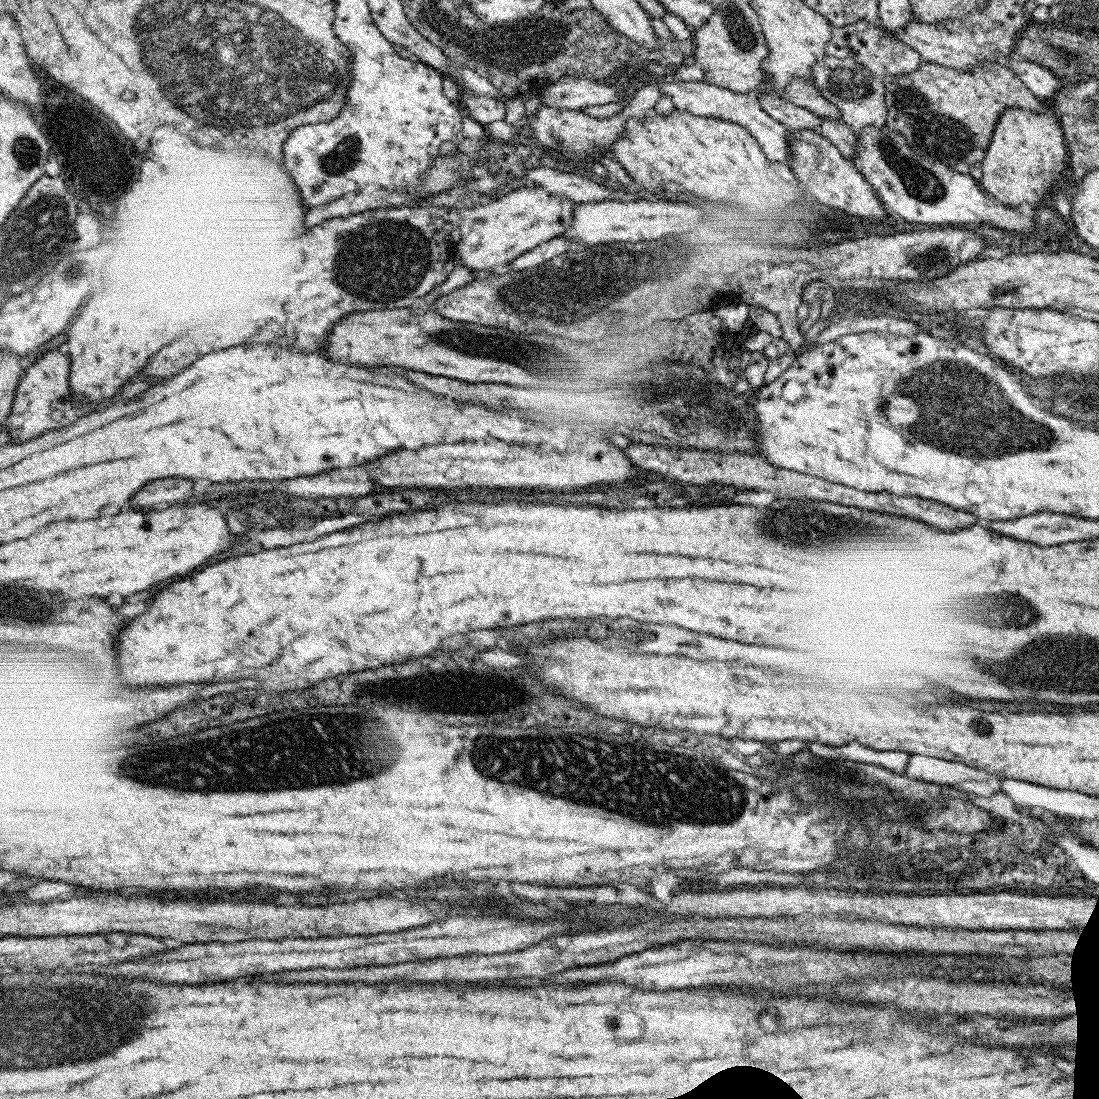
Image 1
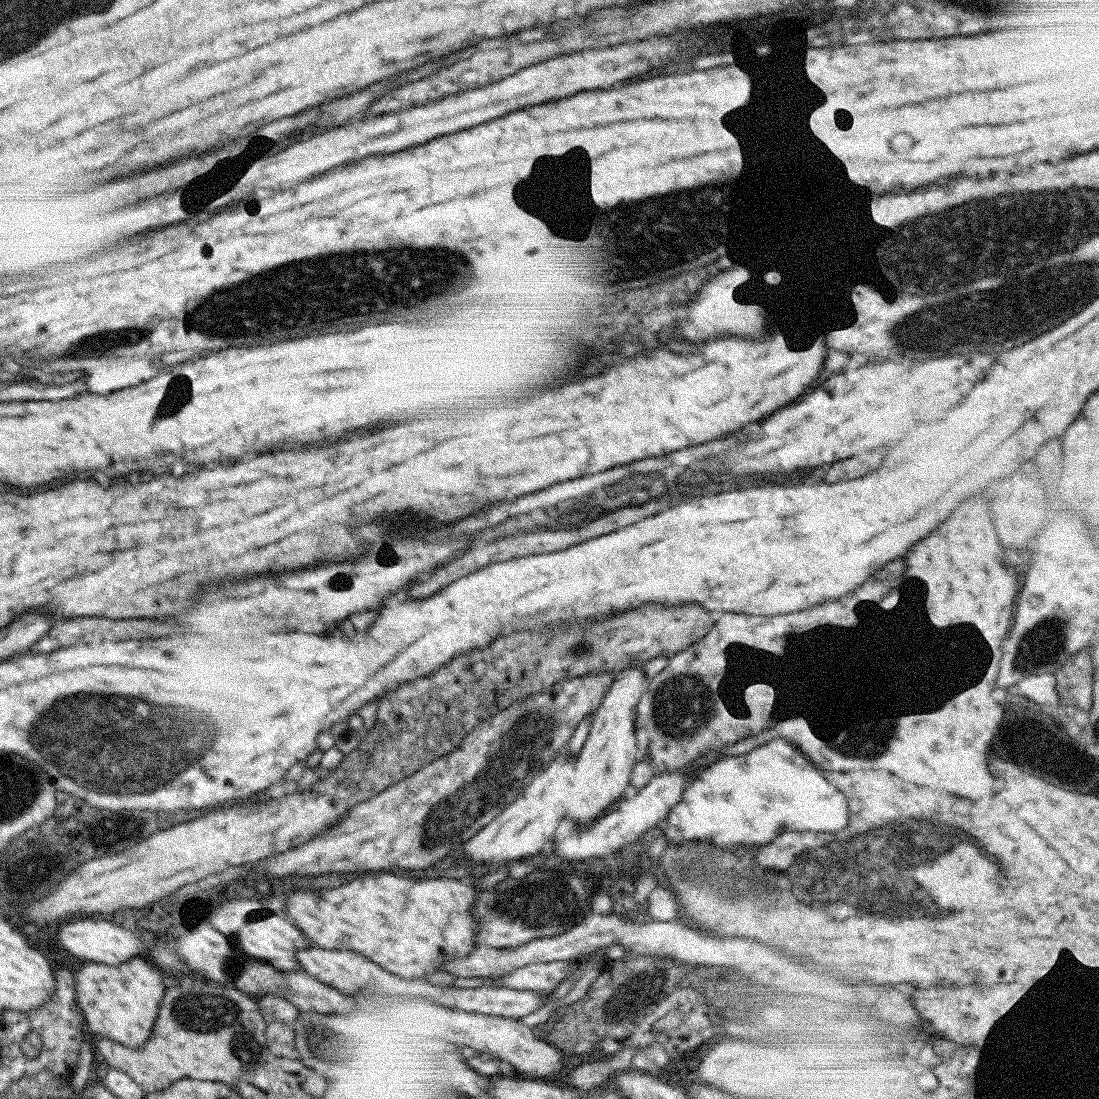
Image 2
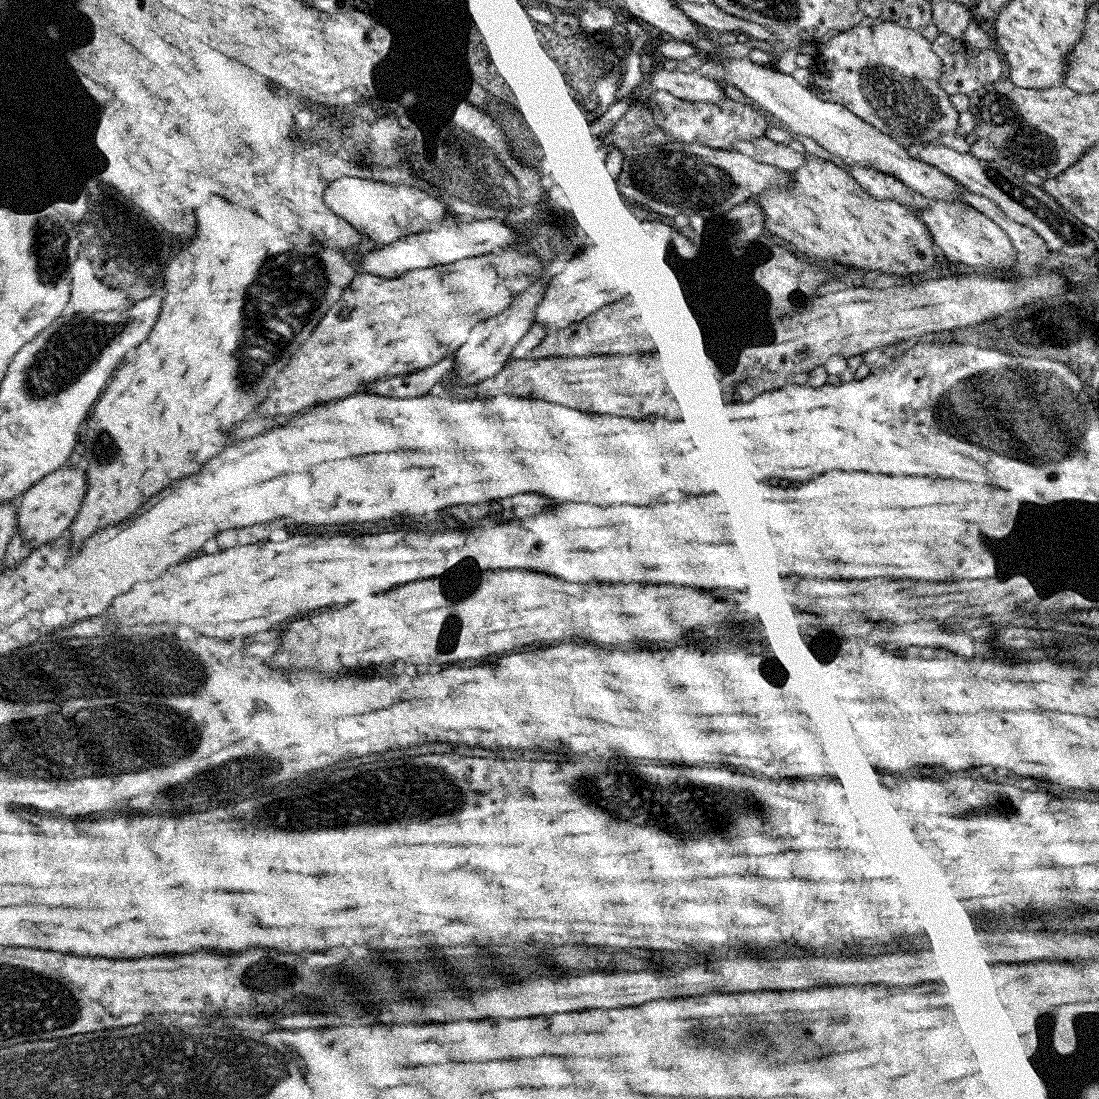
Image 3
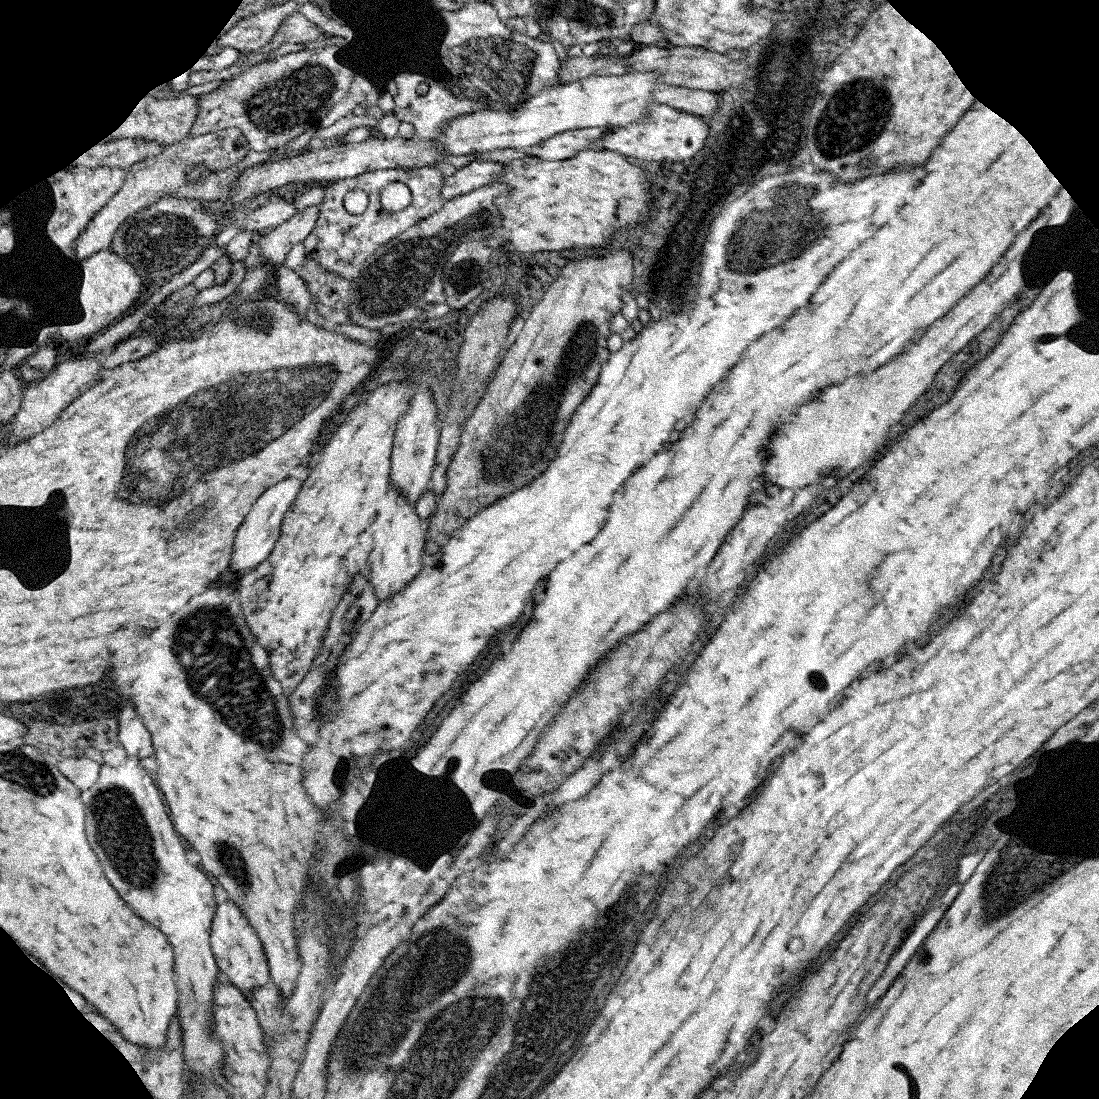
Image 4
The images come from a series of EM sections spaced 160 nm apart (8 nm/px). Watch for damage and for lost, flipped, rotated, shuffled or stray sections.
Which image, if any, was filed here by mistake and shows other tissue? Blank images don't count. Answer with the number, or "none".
none

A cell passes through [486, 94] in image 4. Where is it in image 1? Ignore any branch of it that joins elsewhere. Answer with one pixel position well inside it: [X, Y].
[795, 36]

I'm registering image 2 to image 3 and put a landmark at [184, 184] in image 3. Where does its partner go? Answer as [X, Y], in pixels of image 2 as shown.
[995, 796]

